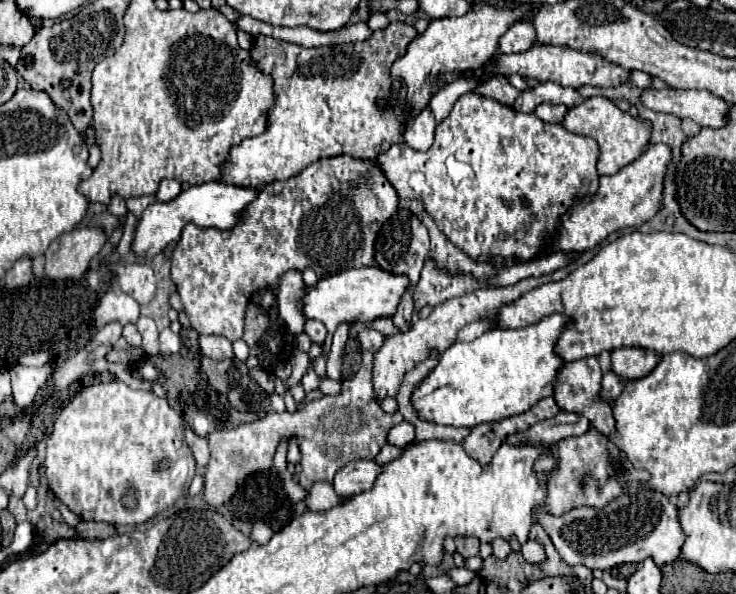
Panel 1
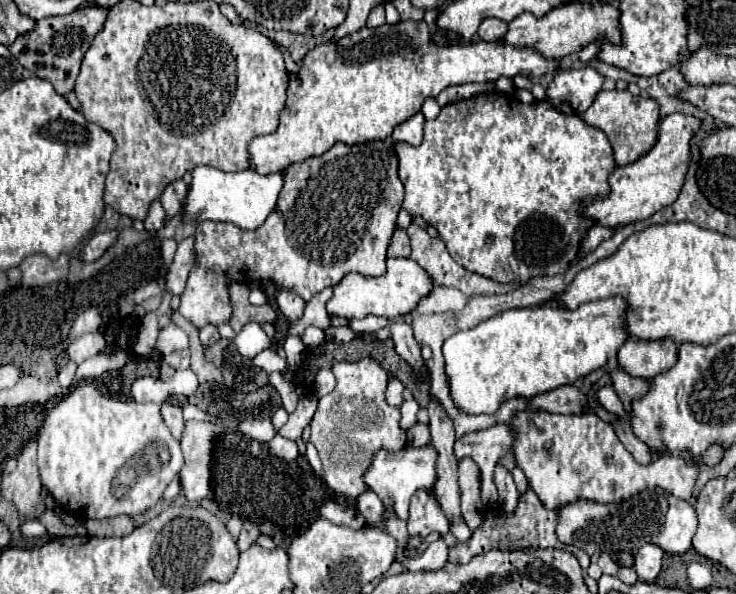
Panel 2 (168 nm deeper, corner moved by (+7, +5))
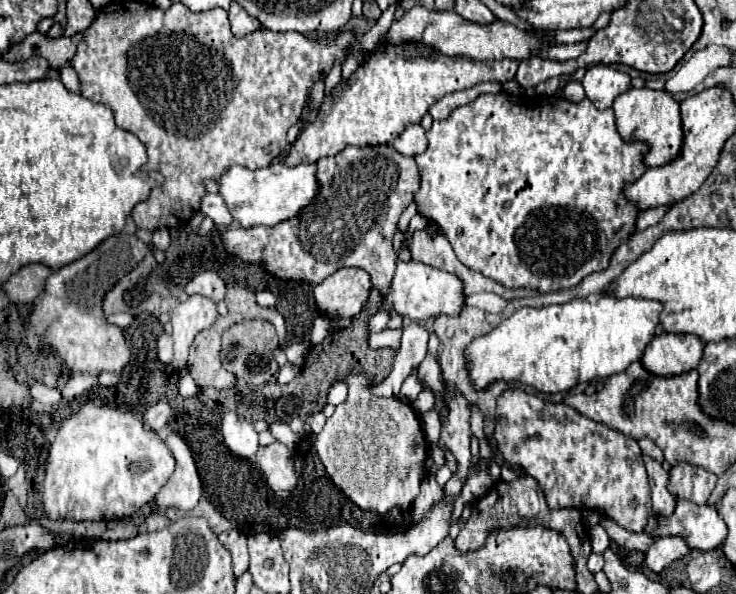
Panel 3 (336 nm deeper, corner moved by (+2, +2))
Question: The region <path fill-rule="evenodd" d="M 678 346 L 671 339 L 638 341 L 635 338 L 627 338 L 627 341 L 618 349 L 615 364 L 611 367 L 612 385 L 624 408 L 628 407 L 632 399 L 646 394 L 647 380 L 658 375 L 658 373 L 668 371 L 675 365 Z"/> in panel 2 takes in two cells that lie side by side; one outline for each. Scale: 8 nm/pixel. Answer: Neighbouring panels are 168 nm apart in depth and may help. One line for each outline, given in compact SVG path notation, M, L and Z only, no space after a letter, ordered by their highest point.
M627 338L617 351L615 364L632 377L649 380L675 365L678 346L671 339L638 341Z
M616 364L611 367L611 378L616 394L621 399L624 408L627 408L632 399L646 394L647 380L632 377L618 368Z

